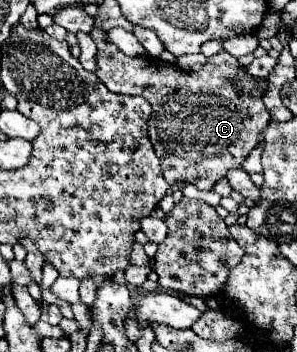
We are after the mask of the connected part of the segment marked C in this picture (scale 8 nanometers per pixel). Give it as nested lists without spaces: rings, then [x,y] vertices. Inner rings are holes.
[[[92,29],[90,37],[98,47],[96,55],[96,77],[112,91],[120,95],[140,95],[152,103],[152,117],[148,121],[148,137],[158,159],[170,165],[170,173],[182,175],[182,181],[194,183],[198,189],[210,191],[216,181],[224,179],[230,169],[240,169],[248,153],[258,145],[260,133],[268,127],[270,117],[258,95],[244,95],[234,91],[228,83],[232,79],[238,61],[228,53],[220,51],[210,57],[208,65],[200,71],[182,71],[164,63],[162,59],[150,57],[126,57],[114,43],[108,43],[108,35],[102,29]]]

